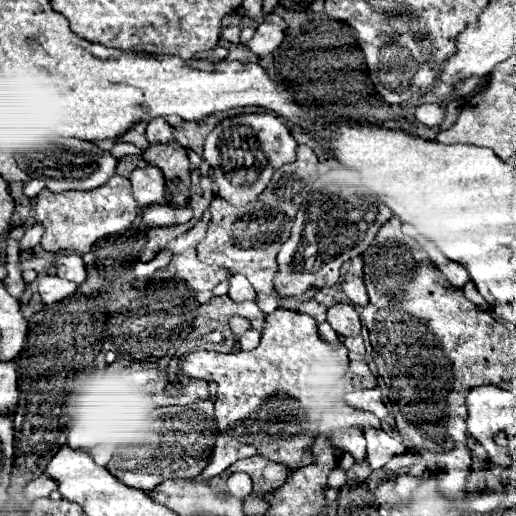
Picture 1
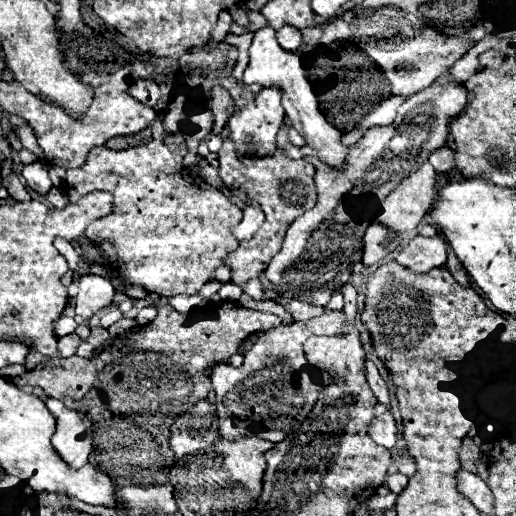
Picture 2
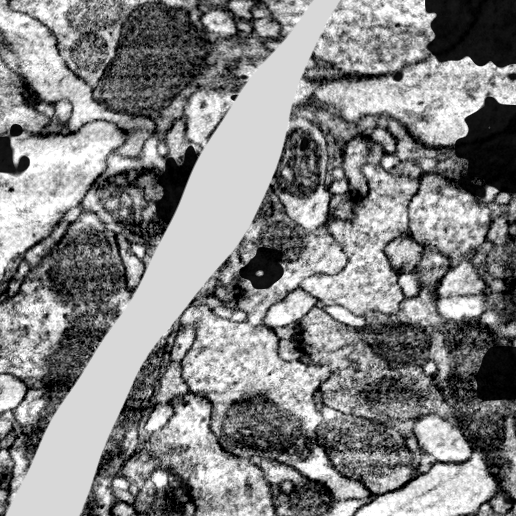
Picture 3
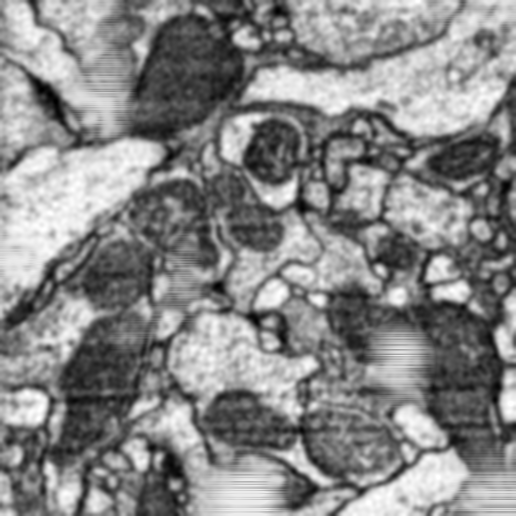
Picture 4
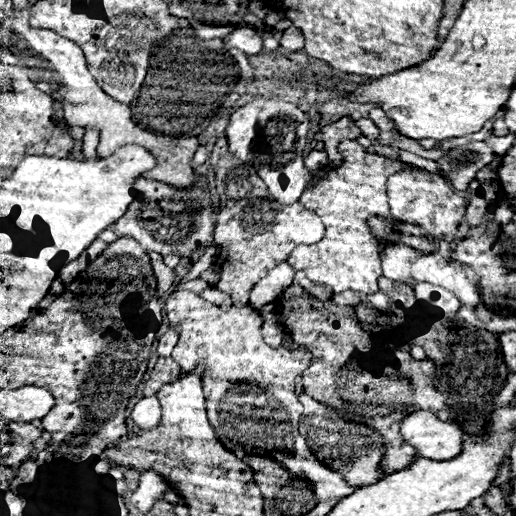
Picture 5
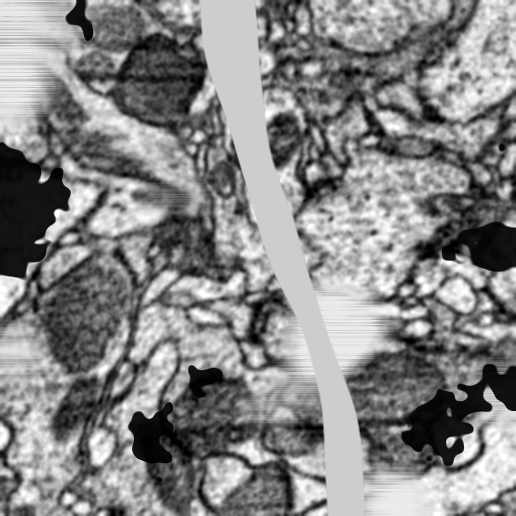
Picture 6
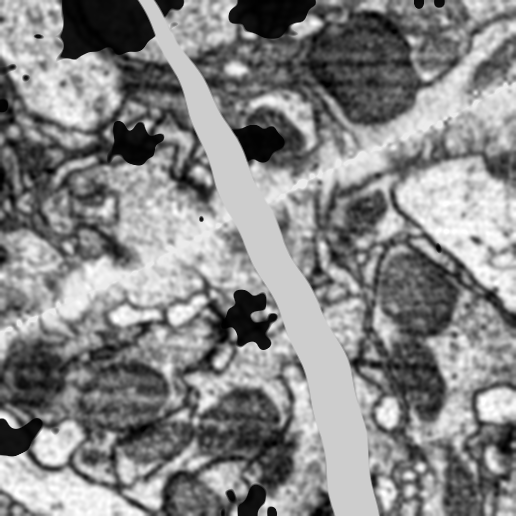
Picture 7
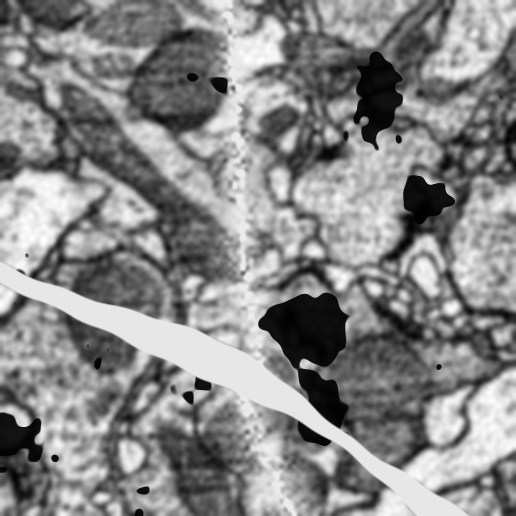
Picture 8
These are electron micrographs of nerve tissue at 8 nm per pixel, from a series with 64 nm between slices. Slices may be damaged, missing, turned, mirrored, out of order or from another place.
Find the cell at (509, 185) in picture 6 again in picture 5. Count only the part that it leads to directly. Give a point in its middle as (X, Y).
(476, 211)

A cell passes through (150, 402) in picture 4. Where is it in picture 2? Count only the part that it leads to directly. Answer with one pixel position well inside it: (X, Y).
(382, 431)

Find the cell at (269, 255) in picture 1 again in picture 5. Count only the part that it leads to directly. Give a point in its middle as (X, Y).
(256, 236)

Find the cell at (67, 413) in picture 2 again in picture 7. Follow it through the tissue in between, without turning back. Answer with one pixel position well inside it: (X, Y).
(53, 446)

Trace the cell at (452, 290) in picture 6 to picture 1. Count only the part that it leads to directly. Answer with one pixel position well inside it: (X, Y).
(51, 289)

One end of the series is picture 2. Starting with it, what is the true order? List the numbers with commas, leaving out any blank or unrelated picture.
2, 8, 6, 7, 5, 3, 4, 1

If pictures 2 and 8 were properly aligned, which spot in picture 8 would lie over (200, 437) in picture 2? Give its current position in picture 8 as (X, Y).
(302, 446)

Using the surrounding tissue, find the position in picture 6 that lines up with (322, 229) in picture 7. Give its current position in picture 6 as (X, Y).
(206, 219)

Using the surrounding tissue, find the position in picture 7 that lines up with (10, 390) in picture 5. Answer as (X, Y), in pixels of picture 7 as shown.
(515, 390)

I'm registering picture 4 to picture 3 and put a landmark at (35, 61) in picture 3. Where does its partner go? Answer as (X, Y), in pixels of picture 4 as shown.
(61, 75)

